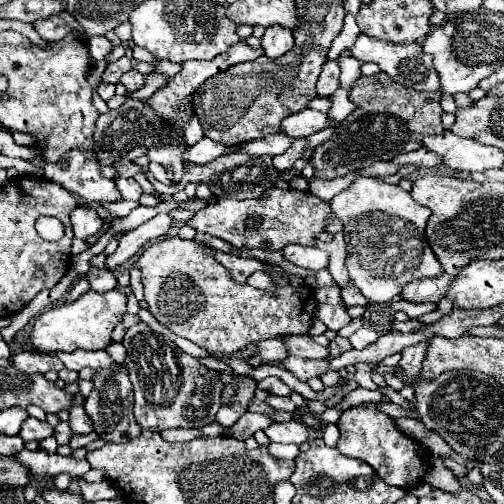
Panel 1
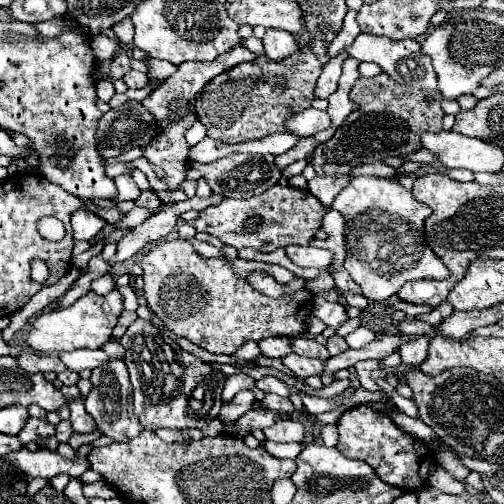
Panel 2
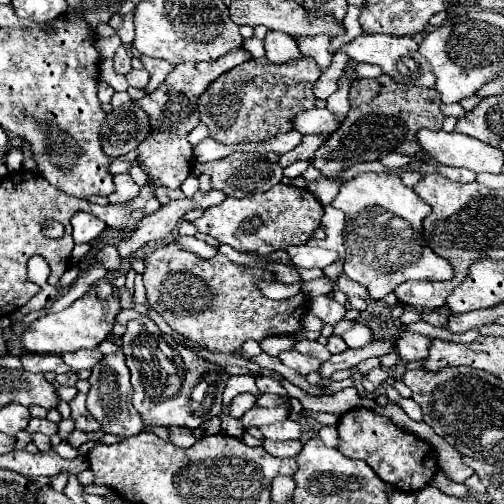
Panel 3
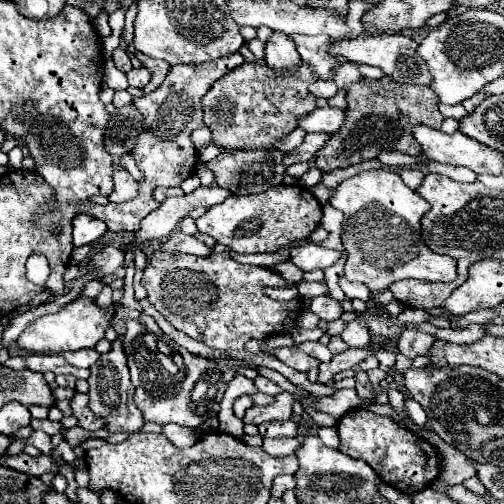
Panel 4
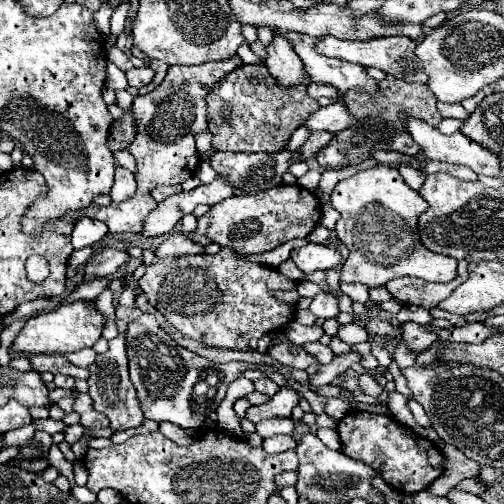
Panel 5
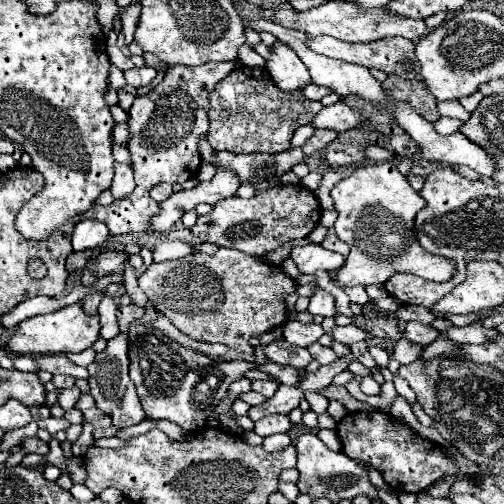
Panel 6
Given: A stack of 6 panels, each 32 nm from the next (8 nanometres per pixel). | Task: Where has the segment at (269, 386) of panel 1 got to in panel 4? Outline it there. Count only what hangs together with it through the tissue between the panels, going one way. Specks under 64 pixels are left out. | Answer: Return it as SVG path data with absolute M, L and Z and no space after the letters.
M258 376L258 380L256 380L256 386L258 386L258 392L270 394L270 396L274 396L274 394L282 392L282 388L280 388L278 384L274 384L272 380L268 380L268 378L264 378L264 376Z

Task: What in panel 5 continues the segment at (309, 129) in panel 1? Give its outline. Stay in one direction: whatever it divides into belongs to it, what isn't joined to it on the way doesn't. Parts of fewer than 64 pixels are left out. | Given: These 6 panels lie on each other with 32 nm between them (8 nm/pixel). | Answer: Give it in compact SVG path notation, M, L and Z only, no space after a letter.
M336 102L332 106L326 106L326 108L320 108L318 112L314 112L304 122L304 126L310 130L328 130L328 132L336 134L336 132L352 126L352 122L354 122L354 116L348 112L346 104Z

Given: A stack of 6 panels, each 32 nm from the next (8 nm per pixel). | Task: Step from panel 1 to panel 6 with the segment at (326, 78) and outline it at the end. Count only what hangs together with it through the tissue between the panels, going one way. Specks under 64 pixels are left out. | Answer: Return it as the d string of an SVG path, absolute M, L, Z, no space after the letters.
M308 84L302 92L302 96L306 96L306 100L320 100L328 94L332 94L328 88L322 88L322 86L316 86L316 84Z

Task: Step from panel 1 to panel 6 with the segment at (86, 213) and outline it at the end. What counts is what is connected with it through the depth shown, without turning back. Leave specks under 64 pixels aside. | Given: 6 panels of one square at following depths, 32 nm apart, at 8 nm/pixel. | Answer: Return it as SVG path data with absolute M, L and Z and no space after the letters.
M82 220L74 226L74 236L72 236L72 248L74 252L82 252L88 248L100 248L108 240L110 232L106 224L98 220Z

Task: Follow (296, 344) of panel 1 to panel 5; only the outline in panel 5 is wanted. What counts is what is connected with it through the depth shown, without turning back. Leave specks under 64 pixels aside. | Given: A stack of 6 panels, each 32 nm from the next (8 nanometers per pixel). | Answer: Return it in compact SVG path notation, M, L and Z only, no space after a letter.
M310 342L310 344L304 346L304 350L308 354L312 354L320 364L328 364L328 362L334 360L334 352L328 346L322 346L320 342Z

